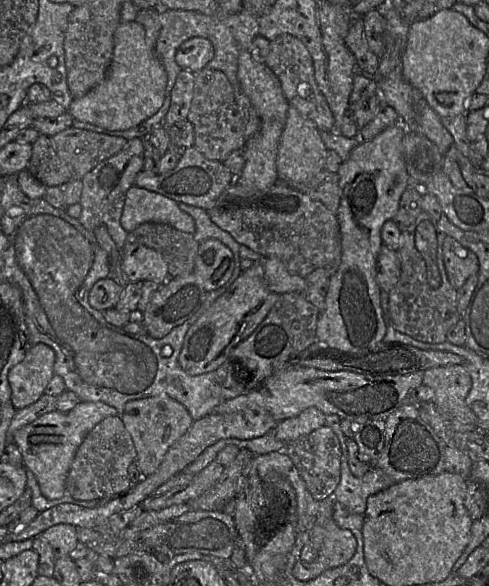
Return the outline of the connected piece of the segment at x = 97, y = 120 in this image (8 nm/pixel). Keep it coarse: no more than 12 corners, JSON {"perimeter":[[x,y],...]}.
{"perimeter":[[135,20],[120,23],[104,79],[68,113],[109,131],[163,105],[167,73]]}

